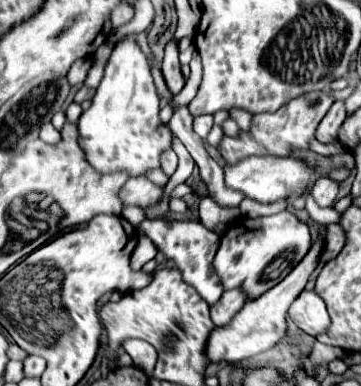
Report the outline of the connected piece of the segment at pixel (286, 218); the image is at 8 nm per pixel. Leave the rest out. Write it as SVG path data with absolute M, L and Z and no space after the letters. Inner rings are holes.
M284 210L274 216L264 216L256 220L238 218L228 224L220 248L214 258L214 268L222 278L224 288L246 288L248 300L270 290L278 280L292 272L292 268L308 254L312 246L310 228L306 222L298 220L296 214Z

